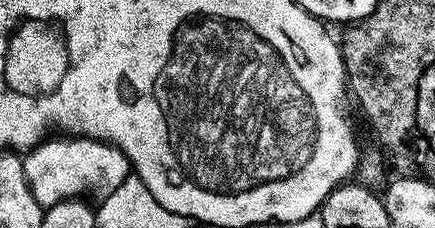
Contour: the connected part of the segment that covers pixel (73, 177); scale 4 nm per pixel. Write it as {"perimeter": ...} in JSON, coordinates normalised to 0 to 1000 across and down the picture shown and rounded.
{"perimeter":[[[126,601],[115,618],[101,618],[87,645],[60,667],[51,702],[67,829],[92,908],[101,917],[152,873],[193,864],[207,864],[218,882],[241,873],[269,811],[278,811],[306,759],[301,711],[287,689],[287,671],[278,671],[278,654],[251,627],[230,627],[223,610],[189,601]]]}

